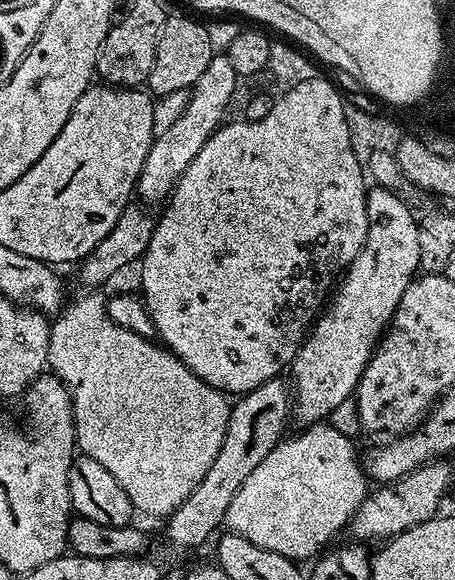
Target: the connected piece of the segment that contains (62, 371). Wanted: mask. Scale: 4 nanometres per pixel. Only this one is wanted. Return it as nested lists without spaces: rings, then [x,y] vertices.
[[[87,290],[84,296],[77,297],[72,304],[70,301],[54,317],[51,333],[49,334],[47,362],[50,371],[58,376],[71,390],[71,405],[75,415],[75,442],[78,451],[89,458],[97,458],[97,462],[101,462],[101,466],[105,466],[105,470],[109,470],[109,474],[113,474],[113,478],[117,478],[121,490],[125,490],[125,494],[129,494],[129,502],[136,513],[148,512],[151,516],[167,518],[177,510],[177,506],[181,506],[181,502],[185,502],[185,498],[189,498],[189,494],[193,494],[193,490],[201,482],[201,478],[205,478],[209,466],[213,466],[213,458],[217,458],[217,450],[221,446],[221,442],[225,442],[229,400],[224,393],[219,392],[216,388],[211,388],[201,378],[194,376],[166,348],[158,343],[155,343],[156,345],[150,344],[153,342],[148,337],[139,336],[133,330],[123,329],[121,325],[115,324],[113,318],[107,313],[108,297],[106,295],[102,296],[99,292],[102,291]]]

